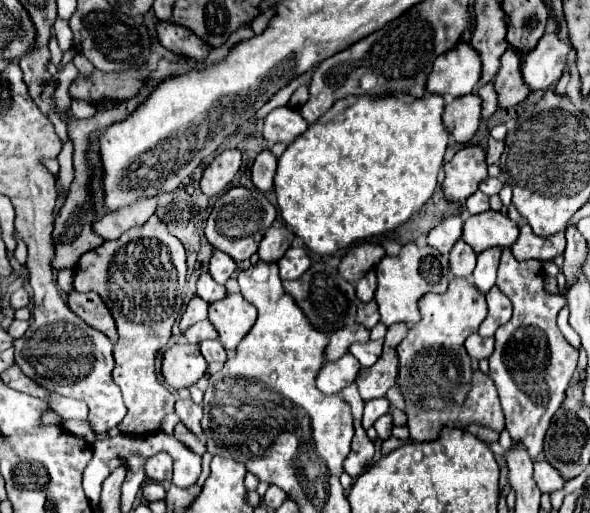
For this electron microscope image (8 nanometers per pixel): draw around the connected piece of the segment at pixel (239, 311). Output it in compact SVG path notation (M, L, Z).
M227 294L209 306L209 320L219 332L219 342L233 350L257 320L257 310L241 294Z

